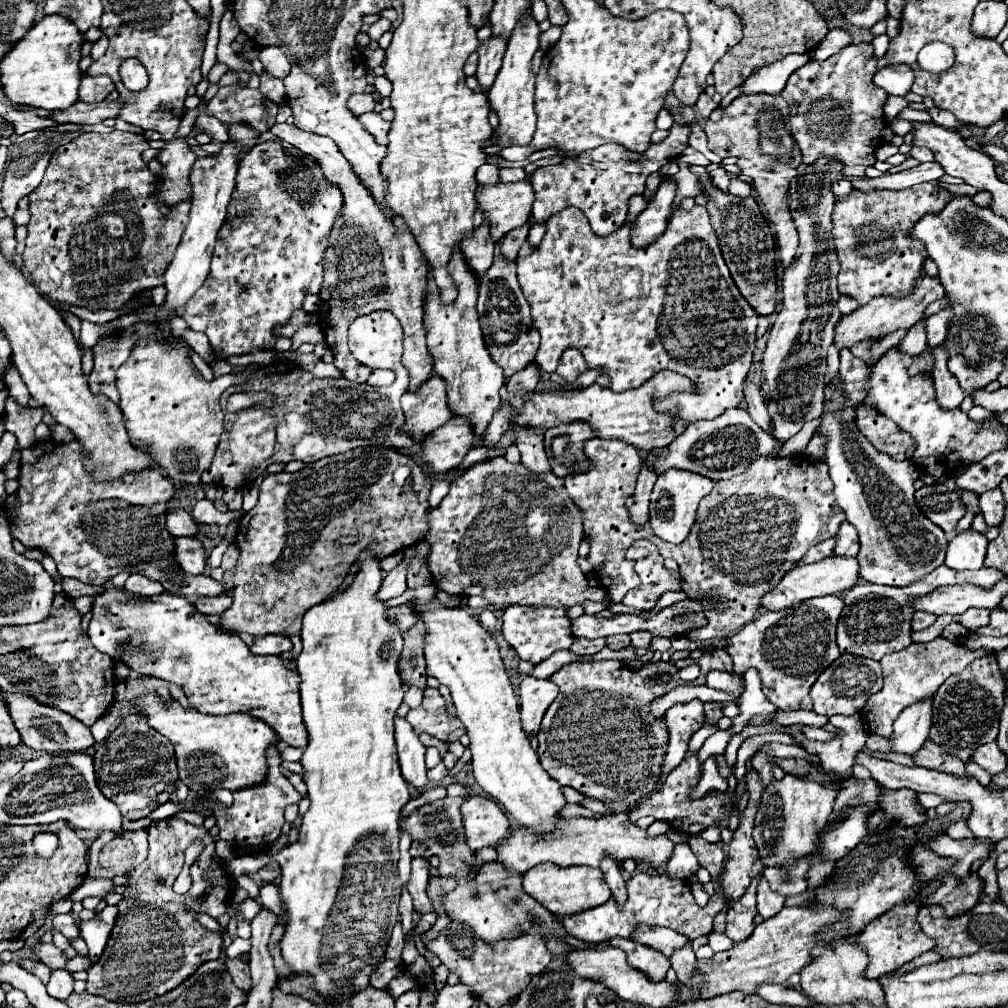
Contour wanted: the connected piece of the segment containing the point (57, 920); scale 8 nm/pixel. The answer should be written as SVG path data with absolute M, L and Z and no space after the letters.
M56 914L56 916L52 916L52 926L54 926L54 930L62 932L68 940L80 936L80 930L78 930L76 920L72 918L72 914Z

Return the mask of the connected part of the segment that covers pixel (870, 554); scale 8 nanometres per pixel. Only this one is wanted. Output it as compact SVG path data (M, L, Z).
M840 374L832 378L830 384L824 388L824 410L820 414L820 426L816 428L816 434L826 436L824 444L824 456L828 464L830 478L834 482L834 496L836 504L846 512L846 520L854 524L860 536L860 576L872 584L886 584L886 586L908 586L934 568L938 568L944 562L948 538L946 534L936 526L930 524L920 512L914 502L914 480L920 476L920 470L906 462L898 462L892 456L886 456L884 452L878 452L870 440L856 428L856 408L852 406L850 398L844 392L844 384L840 380Z

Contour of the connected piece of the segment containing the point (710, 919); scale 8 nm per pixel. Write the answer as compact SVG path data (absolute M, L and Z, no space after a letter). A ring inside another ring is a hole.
M638 872L628 880L626 888L628 888L628 900L622 906L614 898L610 898L602 906L590 908L582 914L562 918L566 932L584 942L604 942L614 936L632 938L638 926L646 924L646 926L666 926L688 936L688 940L694 940L698 936L710 934L716 914L726 908L726 896L722 892L716 892L714 896L710 896L706 906L698 906L692 898L688 882L680 878L670 878L668 872L658 872L658 874Z

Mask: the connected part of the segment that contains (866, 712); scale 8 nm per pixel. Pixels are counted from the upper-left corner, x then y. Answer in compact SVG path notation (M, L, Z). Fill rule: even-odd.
M938 636L936 640L928 644L918 644L912 642L910 648L904 648L894 654L886 654L880 664L882 664L882 674L884 674L884 686L880 692L872 694L862 708L860 716L868 724L868 730L880 736L890 736L892 734L892 722L900 716L900 712L916 702L922 702L926 698L932 698L934 692L940 688L940 684L952 676L962 672L972 660L988 656L984 648L970 650L962 642L954 642L948 638Z

